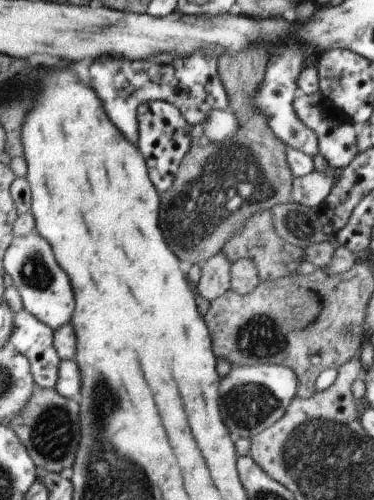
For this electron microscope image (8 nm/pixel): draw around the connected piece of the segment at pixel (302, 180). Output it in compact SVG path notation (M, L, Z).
M329 169L325 173L313 170L307 175L294 177L291 201L307 207L317 208L329 195L337 172Z

